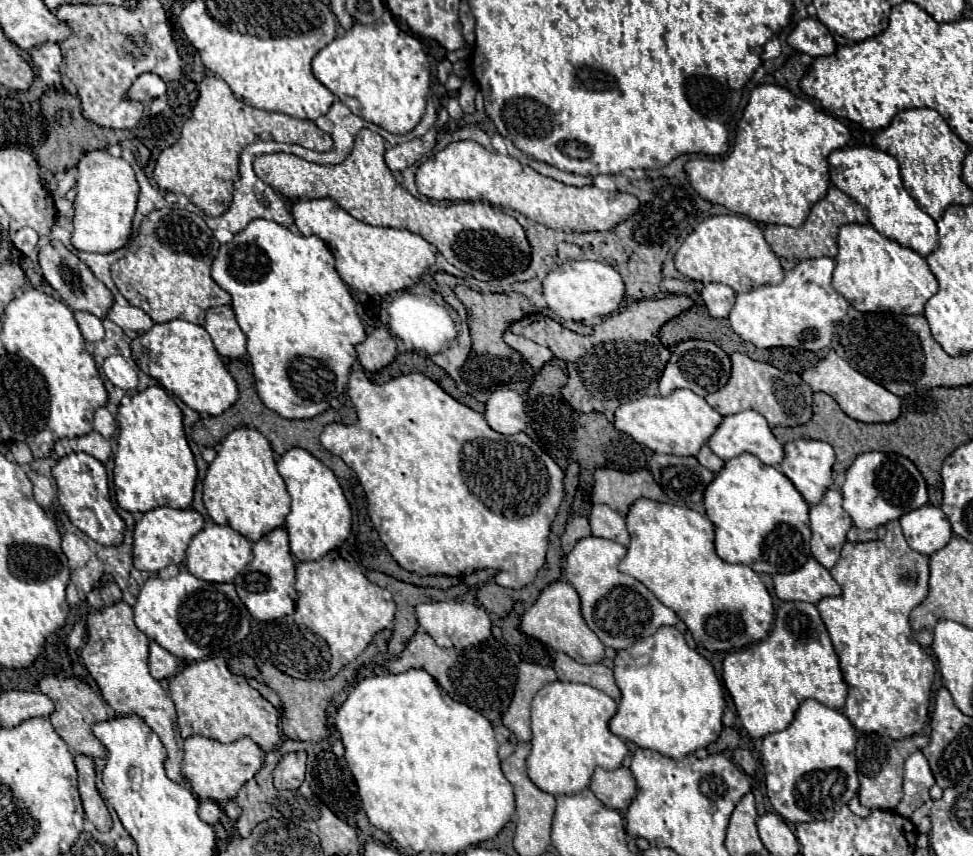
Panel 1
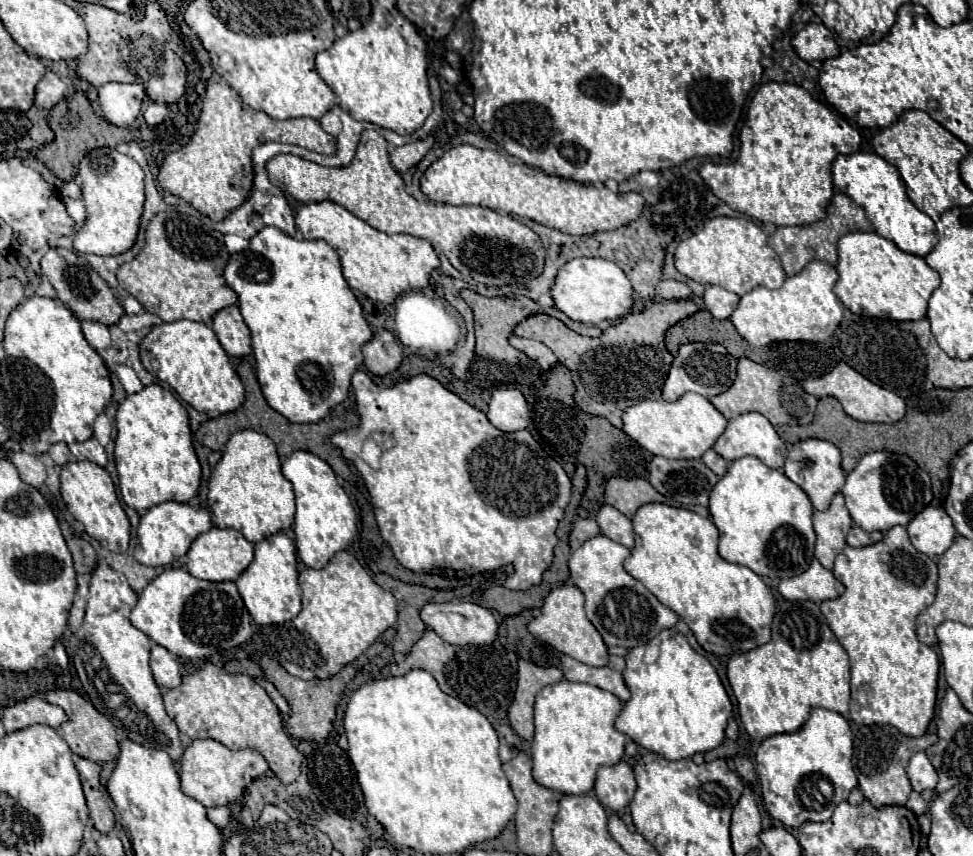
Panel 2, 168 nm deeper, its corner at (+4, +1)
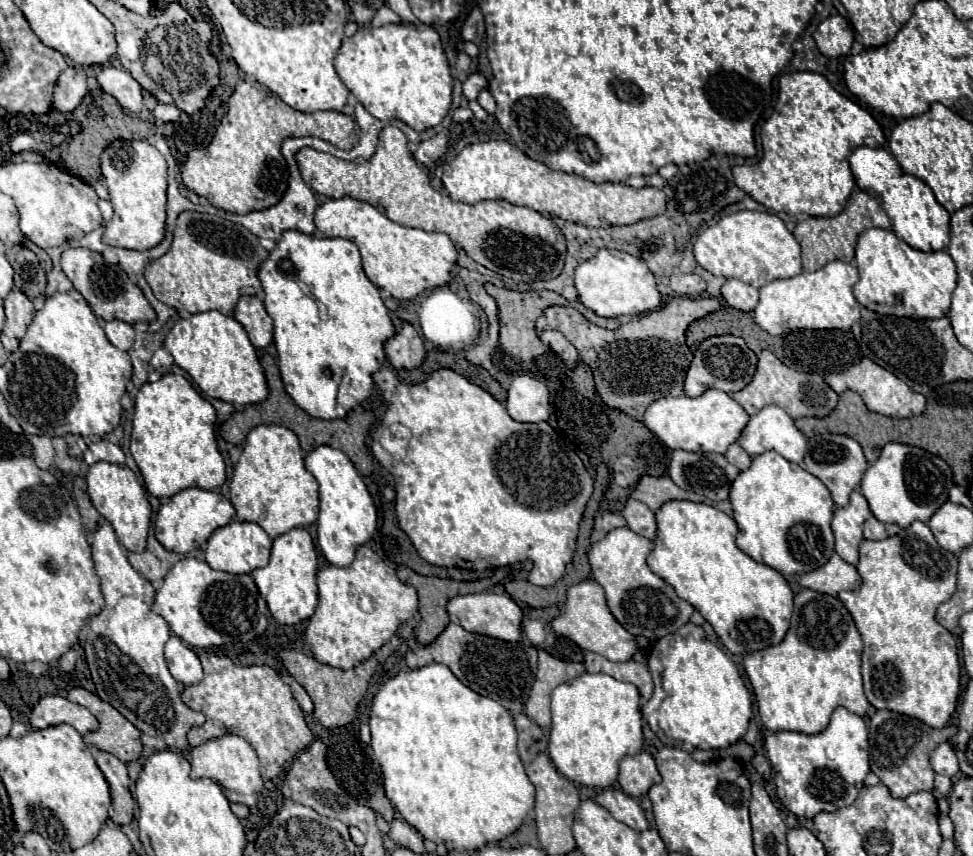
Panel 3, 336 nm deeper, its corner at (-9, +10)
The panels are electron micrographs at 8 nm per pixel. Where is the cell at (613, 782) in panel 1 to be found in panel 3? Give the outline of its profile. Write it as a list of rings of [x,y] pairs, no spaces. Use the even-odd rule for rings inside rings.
[[[640,752],[636,756],[626,756],[620,760],[618,784],[628,796],[644,796],[656,782],[660,782],[660,774],[656,770],[652,754]]]

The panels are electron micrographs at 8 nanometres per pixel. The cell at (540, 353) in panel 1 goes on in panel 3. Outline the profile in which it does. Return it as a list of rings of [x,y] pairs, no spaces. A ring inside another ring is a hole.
[[[540,332],[540,340],[550,346],[570,368],[578,362],[578,350],[560,332]]]

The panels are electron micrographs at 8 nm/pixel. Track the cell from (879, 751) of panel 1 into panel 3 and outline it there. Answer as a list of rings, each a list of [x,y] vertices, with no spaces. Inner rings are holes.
[[[876,710],[870,718],[870,768],[888,786],[894,798],[906,798],[908,794],[934,788],[934,770],[928,758],[938,744],[932,734],[934,730],[924,722],[892,710]]]

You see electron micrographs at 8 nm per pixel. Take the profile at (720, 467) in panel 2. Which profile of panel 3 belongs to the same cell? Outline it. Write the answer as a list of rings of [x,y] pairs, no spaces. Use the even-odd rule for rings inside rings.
[[[730,444],[724,456],[728,458],[728,462],[732,462],[734,466],[738,466],[740,470],[746,470],[750,466],[750,462],[752,462],[752,456],[748,452],[744,452],[738,444]]]

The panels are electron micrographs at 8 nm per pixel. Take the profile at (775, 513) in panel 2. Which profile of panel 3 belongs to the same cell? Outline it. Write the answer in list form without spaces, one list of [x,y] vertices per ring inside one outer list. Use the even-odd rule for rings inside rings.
[[[774,450],[754,456],[750,468],[736,476],[730,488],[730,504],[738,524],[738,548],[780,574],[816,570],[834,552],[834,534],[830,530],[834,502],[828,488]]]

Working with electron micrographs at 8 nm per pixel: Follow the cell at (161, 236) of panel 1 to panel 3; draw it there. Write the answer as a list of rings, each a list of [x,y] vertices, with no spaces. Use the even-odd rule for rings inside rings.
[[[180,212],[170,250],[146,264],[144,278],[154,296],[176,310],[186,310],[190,314],[208,310],[232,314],[240,296],[256,296],[262,292],[256,270],[266,256],[268,250],[264,250],[258,238],[244,230],[244,226],[216,214]]]

